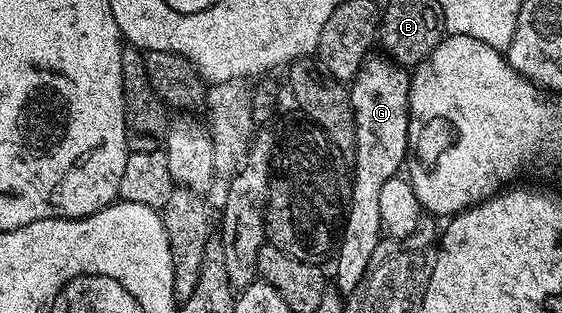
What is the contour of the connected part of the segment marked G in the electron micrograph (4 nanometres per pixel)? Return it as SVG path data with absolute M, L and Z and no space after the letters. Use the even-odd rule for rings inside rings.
M376 53L365 59L360 72L351 84L354 125L356 126L355 162L351 167L350 198L346 218L338 235L335 290L347 297L362 281L374 249L378 249L382 232L382 213L378 193L386 181L397 178L409 158L408 153L408 98L412 84L409 72L399 63Z

